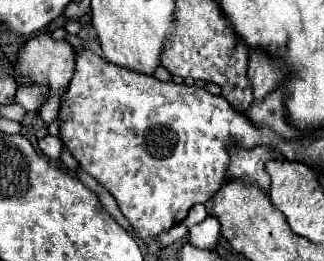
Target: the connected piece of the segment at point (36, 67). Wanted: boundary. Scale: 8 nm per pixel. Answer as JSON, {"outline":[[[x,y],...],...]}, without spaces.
{"outline":[[[42,33],[34,39],[30,39],[18,55],[16,61],[16,69],[20,69],[20,73],[24,73],[24,77],[32,75],[32,83],[38,85],[48,85],[50,93],[62,89],[66,91],[72,75],[74,75],[74,67],[76,67],[76,51],[74,47],[66,41],[66,39],[54,39],[50,33]]]}

